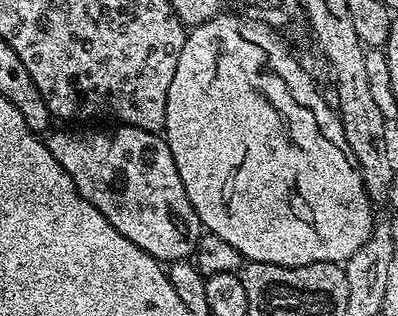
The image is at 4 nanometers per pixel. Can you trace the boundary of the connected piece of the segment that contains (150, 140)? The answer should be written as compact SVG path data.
M120 123L109 127L113 129L89 129L93 127L61 128L65 129L55 130L56 128L54 128L52 132L44 138L45 145L51 151L51 155L55 155L57 162L67 171L67 175L71 175L71 179L75 183L75 187L78 191L83 195L83 199L87 199L94 205L94 207L96 207L96 209L107 219L107 223L111 223L111 227L115 227L115 231L119 231L124 237L131 239L131 243L135 243L135 247L147 251L147 255L151 255L156 261L170 263L192 258L193 252L197 249L197 241L201 238L203 226L199 219L199 215L195 211L195 207L191 207L191 199L187 199L187 191L183 191L183 179L179 179L179 170L175 168L175 159L171 159L171 147L166 143L161 133L143 131L134 125L122 125Z

